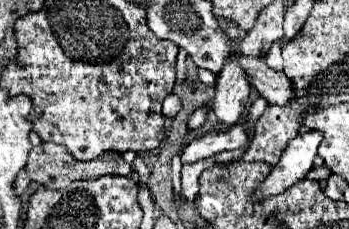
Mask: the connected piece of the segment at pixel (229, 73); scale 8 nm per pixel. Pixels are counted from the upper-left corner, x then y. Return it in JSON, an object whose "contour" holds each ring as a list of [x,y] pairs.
{"contour":[[[231,57],[215,83],[215,97],[213,97],[213,113],[217,121],[225,127],[231,127],[239,121],[247,107],[249,97],[249,81],[239,65],[237,57]]]}

